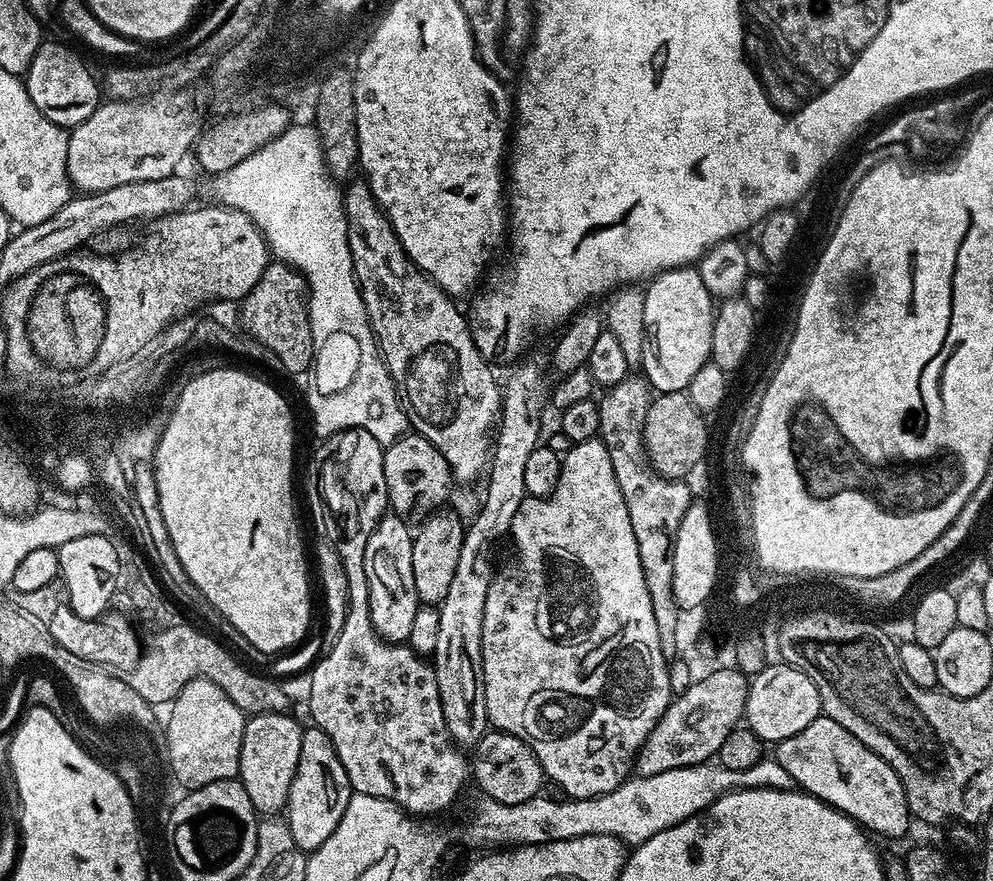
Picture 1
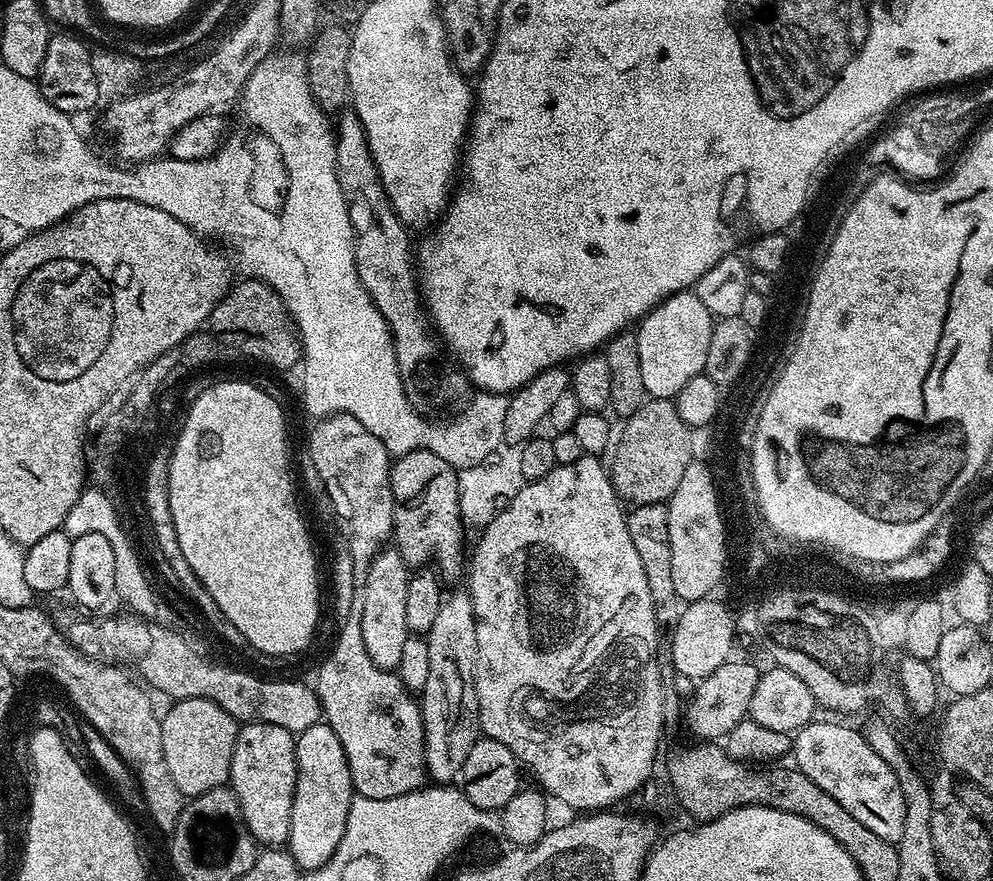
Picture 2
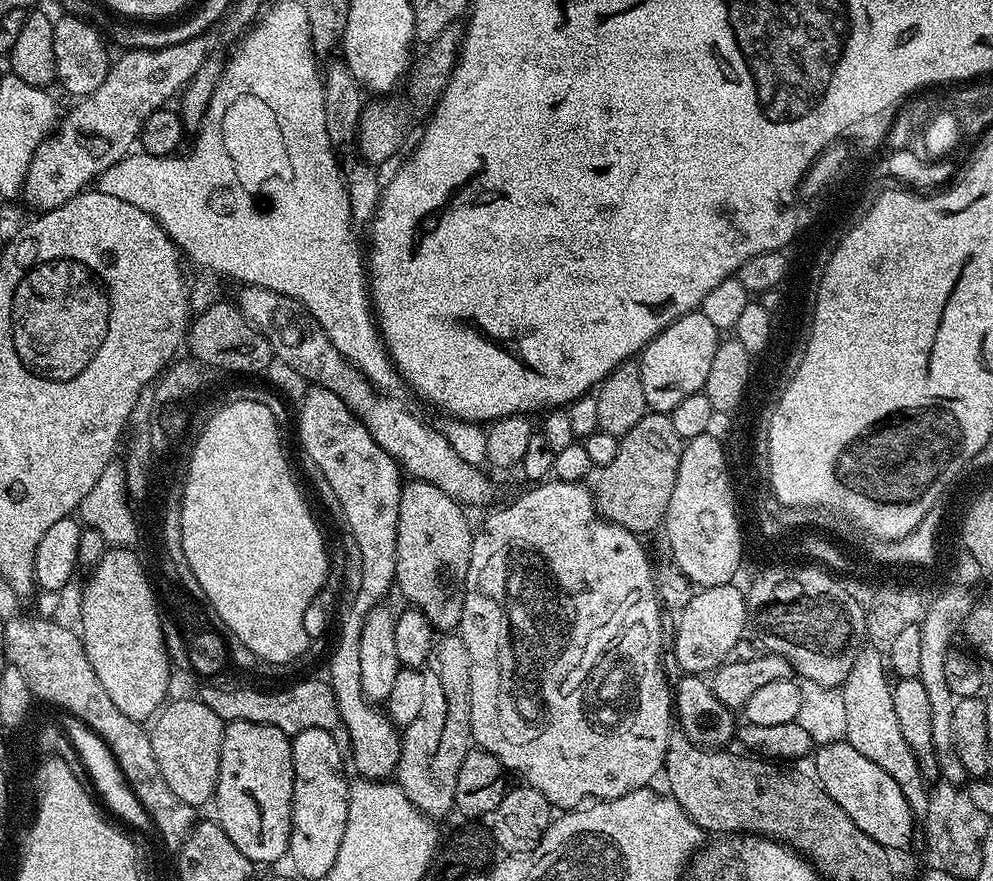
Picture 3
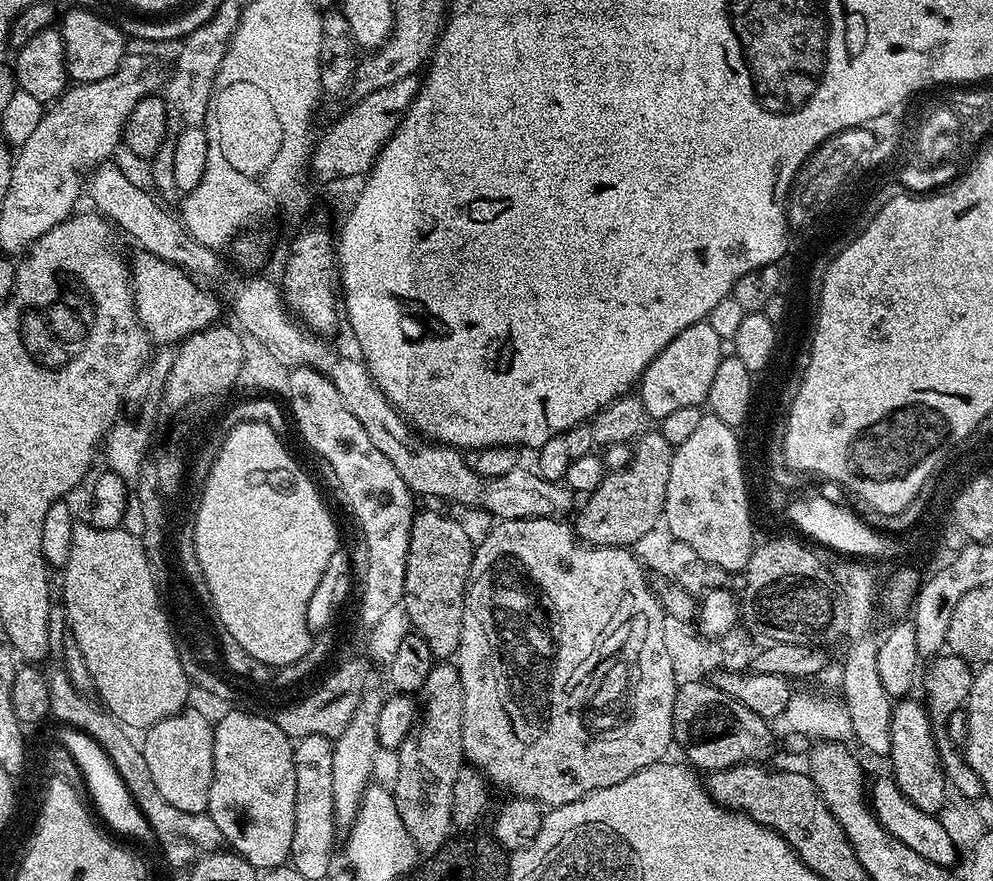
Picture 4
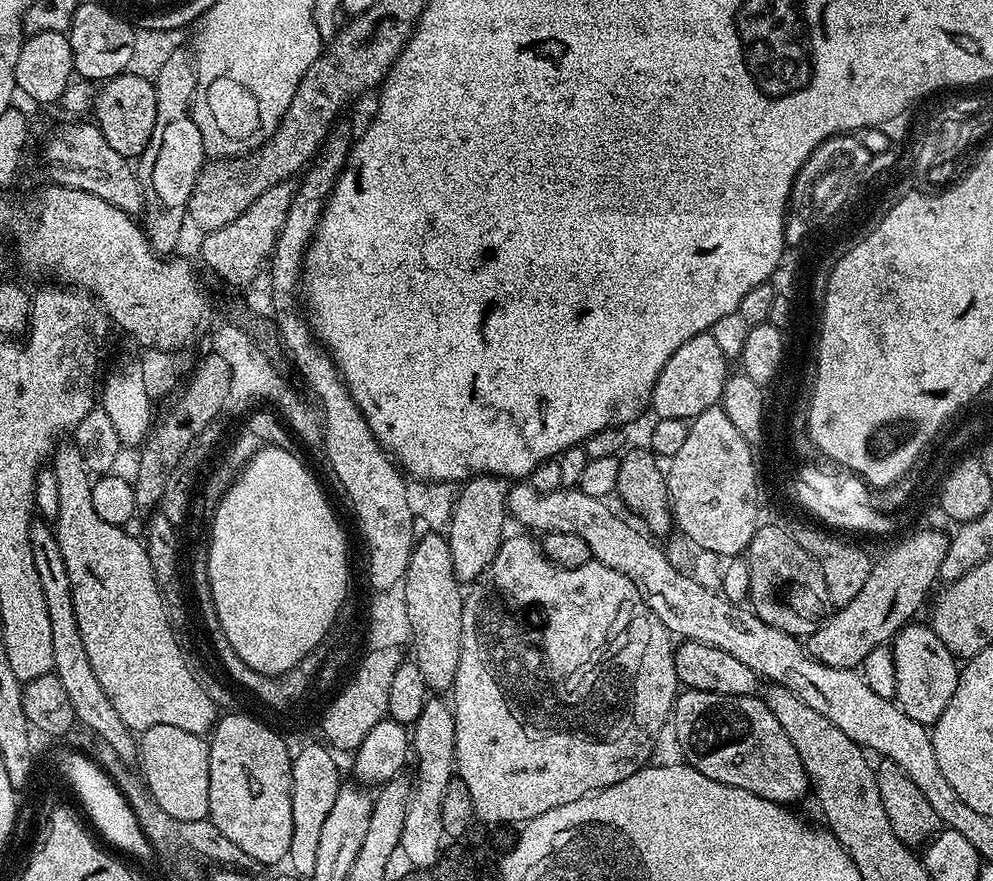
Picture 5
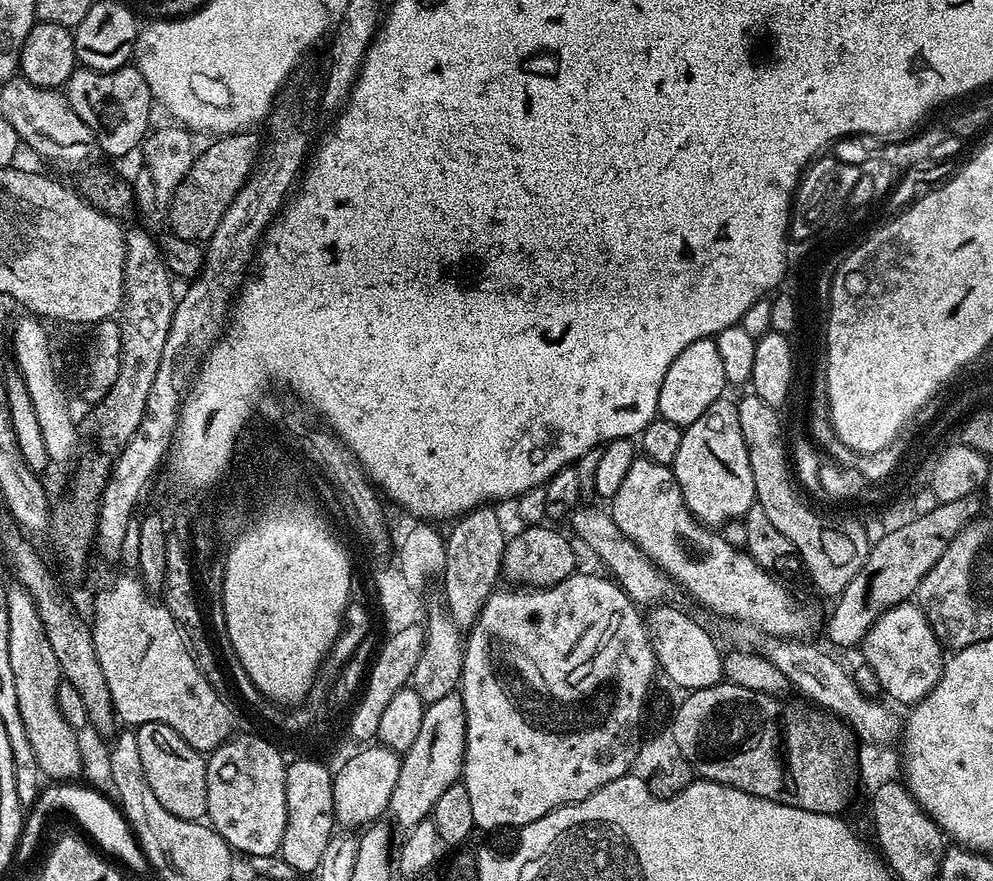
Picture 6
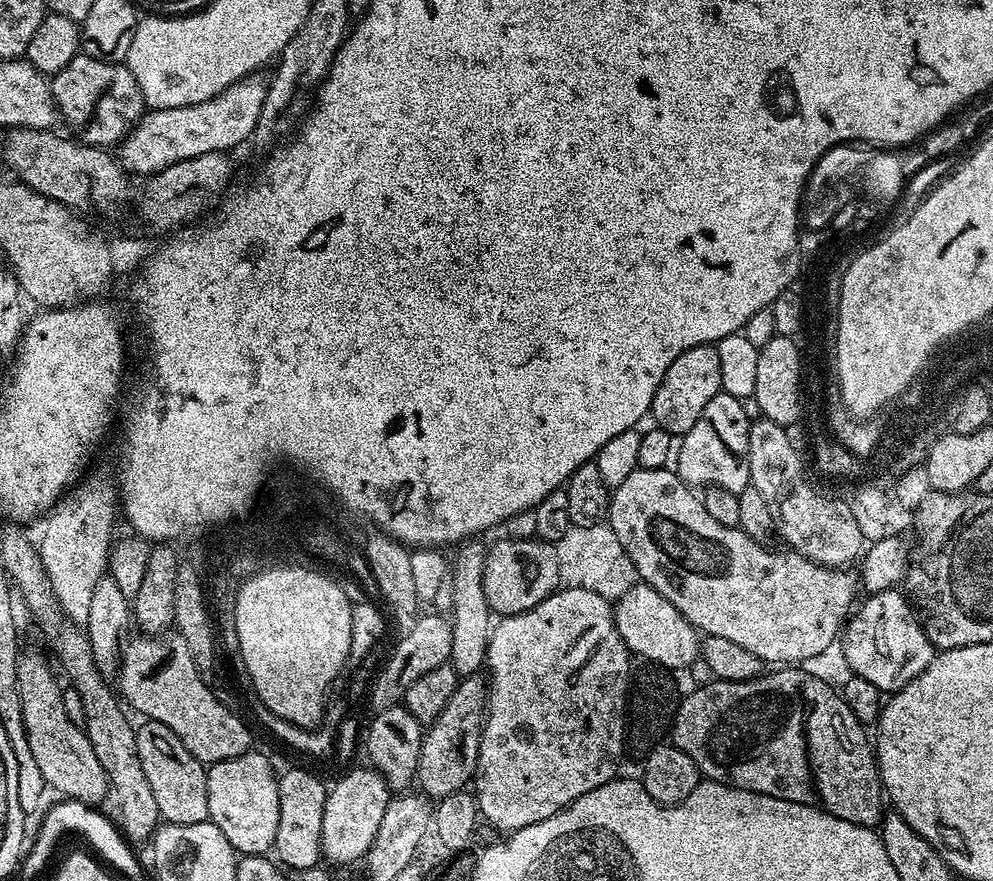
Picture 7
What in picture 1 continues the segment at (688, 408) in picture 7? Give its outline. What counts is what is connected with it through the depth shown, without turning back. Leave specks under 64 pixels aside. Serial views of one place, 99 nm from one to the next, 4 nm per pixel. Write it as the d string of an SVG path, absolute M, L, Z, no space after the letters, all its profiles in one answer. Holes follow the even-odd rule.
M695 267L661 272L644 293L644 349L642 375L657 393L682 392L690 378L711 358L711 335L717 309ZM644 368L644 369L643 369Z

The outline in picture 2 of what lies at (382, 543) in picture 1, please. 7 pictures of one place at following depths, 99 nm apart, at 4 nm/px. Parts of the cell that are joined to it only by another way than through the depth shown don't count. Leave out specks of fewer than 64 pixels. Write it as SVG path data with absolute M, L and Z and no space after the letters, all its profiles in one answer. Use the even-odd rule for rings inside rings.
M392 546L381 550L364 573L360 623L362 642L366 646L366 654L370 654L374 666L379 668L396 670L402 662L402 649L406 646L410 635L406 622L406 586L409 575L408 564Z

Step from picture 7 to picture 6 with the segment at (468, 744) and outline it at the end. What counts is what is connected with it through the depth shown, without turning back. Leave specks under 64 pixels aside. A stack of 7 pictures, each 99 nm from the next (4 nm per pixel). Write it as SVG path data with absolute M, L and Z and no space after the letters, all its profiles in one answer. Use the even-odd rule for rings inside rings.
M455 691L425 707L418 738L414 738L414 746L402 754L398 782L394 782L394 794L390 794L387 810L397 829L410 830L431 817L434 802L463 777L465 750L466 710L459 691Z

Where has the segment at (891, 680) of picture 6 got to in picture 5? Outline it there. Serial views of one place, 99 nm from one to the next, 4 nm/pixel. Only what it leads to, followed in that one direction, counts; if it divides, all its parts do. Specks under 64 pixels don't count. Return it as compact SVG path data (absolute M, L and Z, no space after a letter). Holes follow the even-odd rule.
M916 623L905 624L890 644L894 654L896 675L895 699L909 716L939 718L943 716L948 704L954 698L961 669L958 667L957 657L953 656L950 650L946 650L946 646L942 646L942 638L934 634L932 627L927 623Z

